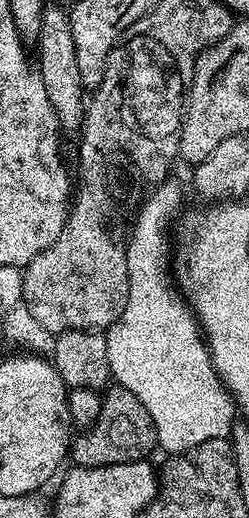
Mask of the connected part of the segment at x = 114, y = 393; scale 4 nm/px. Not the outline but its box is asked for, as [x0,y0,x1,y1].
[71,386,157,468]

